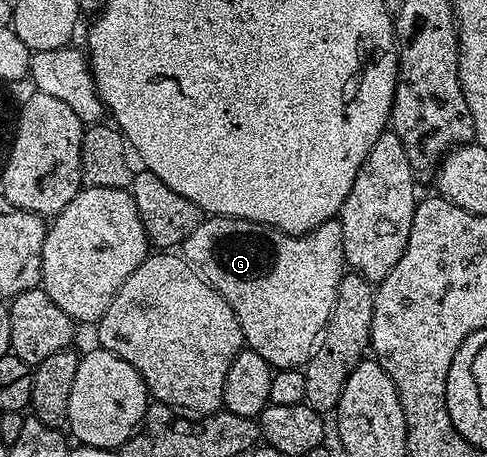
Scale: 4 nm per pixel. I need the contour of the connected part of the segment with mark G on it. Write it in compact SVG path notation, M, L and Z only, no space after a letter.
M208 216L201 219L198 230L194 230L194 234L190 234L190 238L184 240L182 255L184 261L211 288L218 290L218 294L222 294L222 298L226 298L226 302L234 310L234 314L238 318L238 326L242 326L242 334L247 347L252 348L258 354L262 354L262 358L266 358L266 362L276 370L281 368L303 369L307 365L309 358L316 353L316 345L319 344L320 337L324 335L324 327L328 325L328 319L338 294L340 280L346 275L346 261L344 258L344 247L342 246L342 226L339 219L327 220L314 230L303 232L300 236L291 236L288 232L279 232L277 228L268 228L265 224L256 224L252 220L239 220L233 216Z

